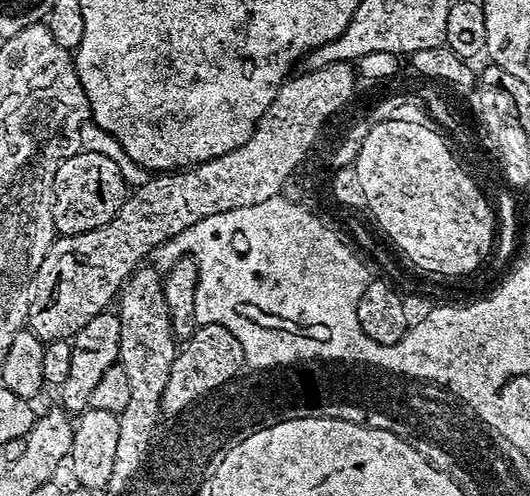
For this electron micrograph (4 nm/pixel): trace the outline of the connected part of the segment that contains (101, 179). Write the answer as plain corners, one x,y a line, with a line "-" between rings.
78,151
66,158
66,162
56,165
55,174
54,222
57,233
62,236
82,234
86,230
106,226
130,195
130,187
123,180
119,167
103,154

